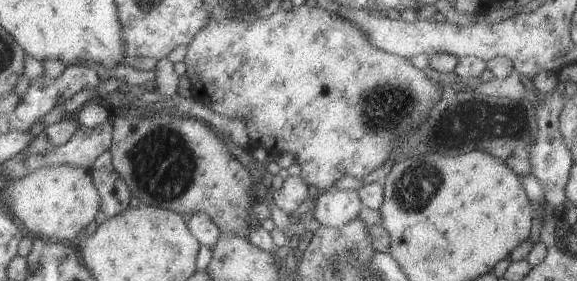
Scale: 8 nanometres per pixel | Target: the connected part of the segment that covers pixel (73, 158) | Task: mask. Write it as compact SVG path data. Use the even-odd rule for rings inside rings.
M111 119L92 129L78 128L72 139L64 145L50 147L50 150L42 155L30 155L25 163L31 171L58 164L70 164L86 169L106 149L110 149L112 142L113 121Z

